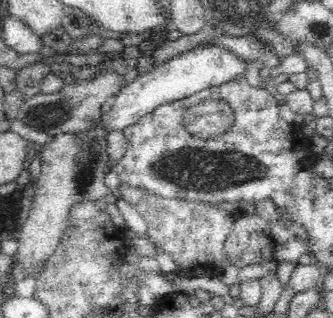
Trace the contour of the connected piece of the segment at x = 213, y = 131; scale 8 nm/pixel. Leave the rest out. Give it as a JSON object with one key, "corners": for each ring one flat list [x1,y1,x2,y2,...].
{"corners":[[204,100,184,114,184,130,202,140,216,139,228,133,235,113,228,102]]}

